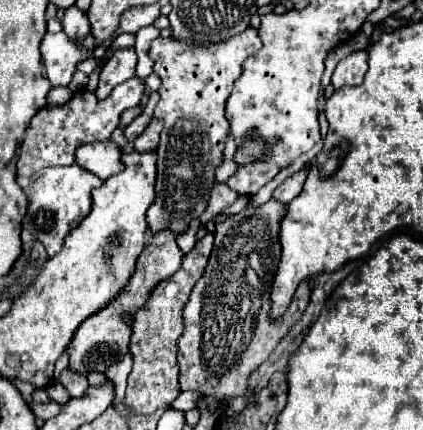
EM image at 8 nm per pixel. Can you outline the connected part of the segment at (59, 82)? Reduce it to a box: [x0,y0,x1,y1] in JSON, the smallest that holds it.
[40,31,96,87]

